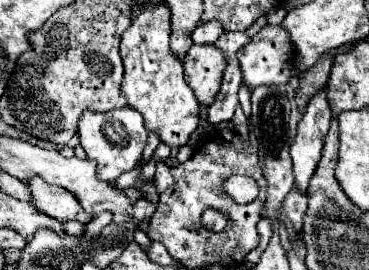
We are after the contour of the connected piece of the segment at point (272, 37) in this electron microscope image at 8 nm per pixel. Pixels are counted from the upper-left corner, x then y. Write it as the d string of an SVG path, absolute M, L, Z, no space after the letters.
M265 25L237 55L243 71L243 81L249 89L255 89L257 85L281 85L295 77L295 73L291 73L291 65L287 65L287 61L291 61L291 39L281 25Z

